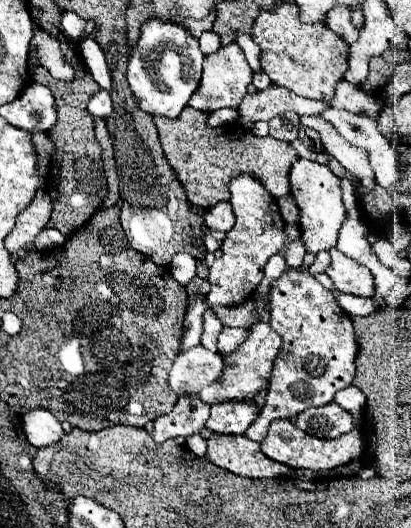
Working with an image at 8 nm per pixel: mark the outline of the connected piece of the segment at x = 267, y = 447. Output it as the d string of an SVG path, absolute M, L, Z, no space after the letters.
M283 418L283 420L275 420L269 426L267 436L261 442L261 450L271 460L277 460L277 462L287 464L291 468L307 468L311 472L327 472L327 470L343 466L343 464L351 462L353 458L361 456L363 450L365 450L365 436L359 430L353 430L347 436L341 436L341 438L335 438L335 440L313 438L307 432L303 432L301 428L297 428L291 420Z

